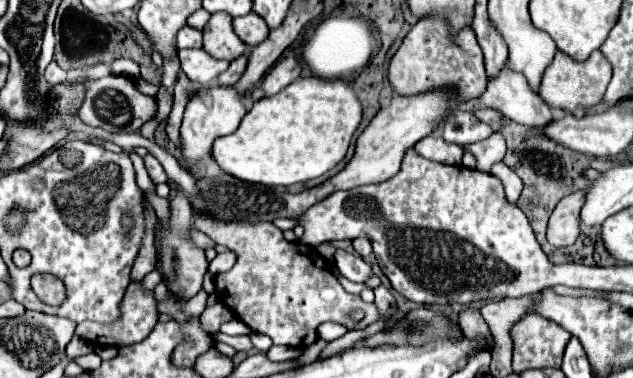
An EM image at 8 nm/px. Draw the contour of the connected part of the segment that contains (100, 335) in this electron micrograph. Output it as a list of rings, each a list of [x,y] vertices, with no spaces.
[[[132,282],[126,290],[126,296],[122,300],[122,318],[114,324],[96,324],[96,322],[82,322],[76,326],[76,336],[92,342],[94,346],[124,346],[144,340],[152,328],[158,322],[158,310],[156,310],[156,298],[152,290],[146,290],[142,282]]]

